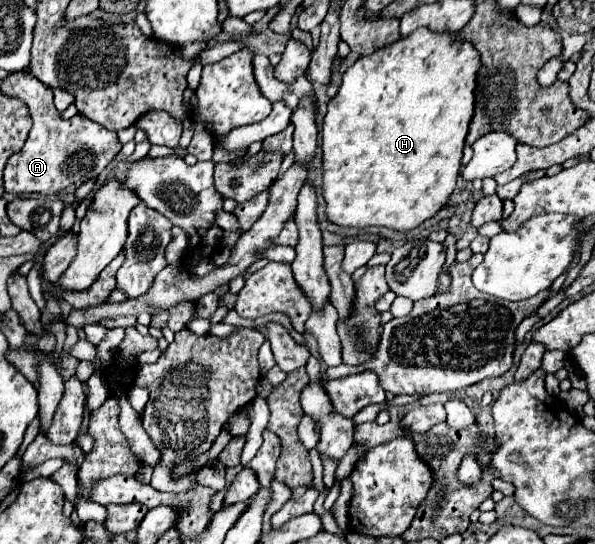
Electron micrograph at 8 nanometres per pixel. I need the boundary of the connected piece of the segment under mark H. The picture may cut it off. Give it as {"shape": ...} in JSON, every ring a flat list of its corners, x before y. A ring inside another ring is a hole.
{"shape":[[417,28,405,38,387,44,385,48,377,48,369,56,361,56,341,78,341,86,337,96,327,106,327,116,323,120,323,196,327,202,327,216,331,222,341,226,365,228,365,226,389,226,401,232,407,232,445,206,447,198,455,190,455,182,459,176,461,154,465,146,465,136,469,132,469,124,475,112,475,90,477,90,477,72,481,68,481,56,467,40,459,38,459,32,453,36,445,36,443,32,429,32,429,28]]}

